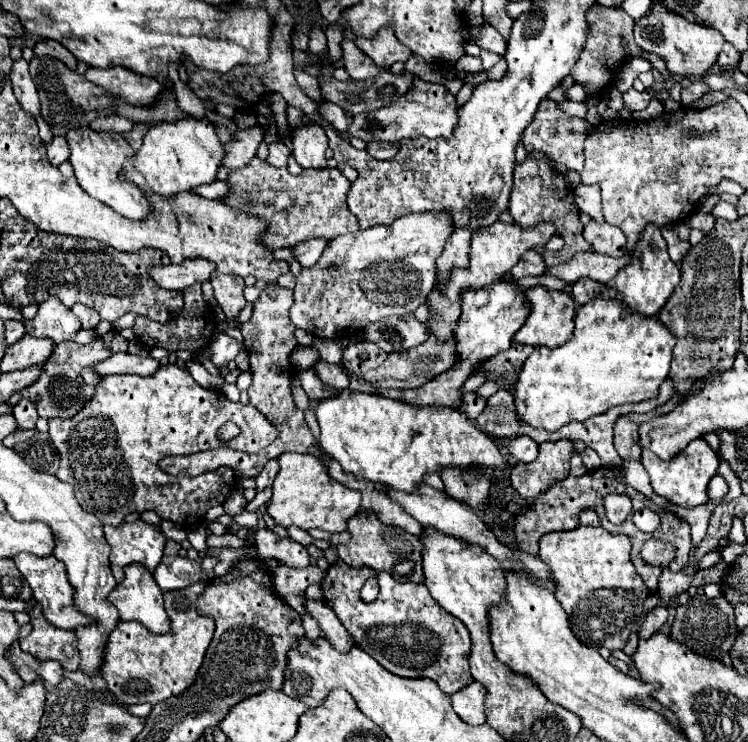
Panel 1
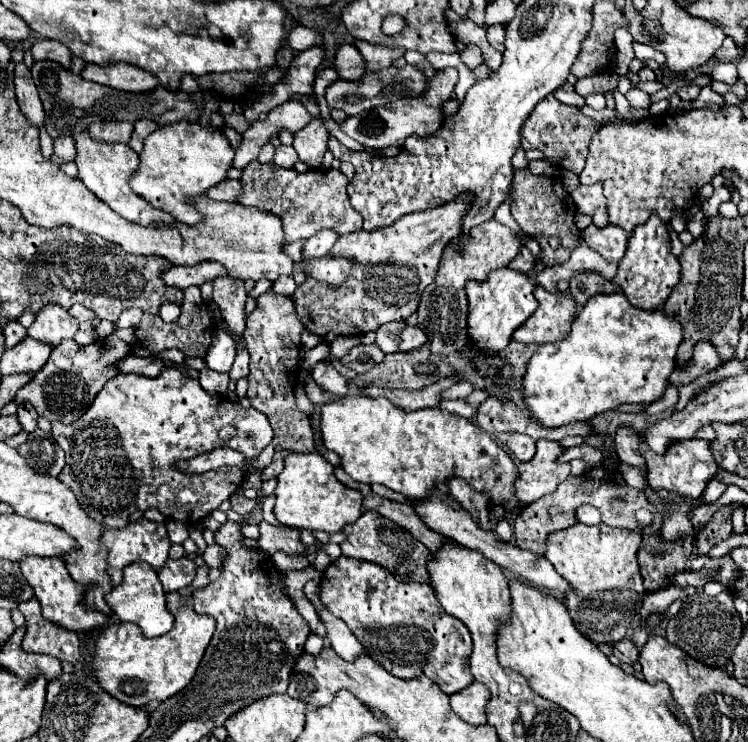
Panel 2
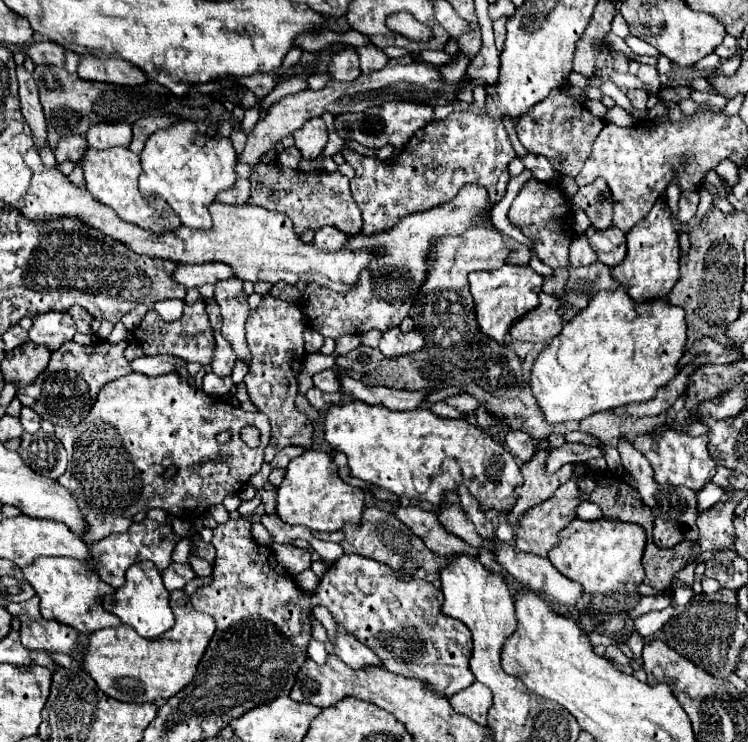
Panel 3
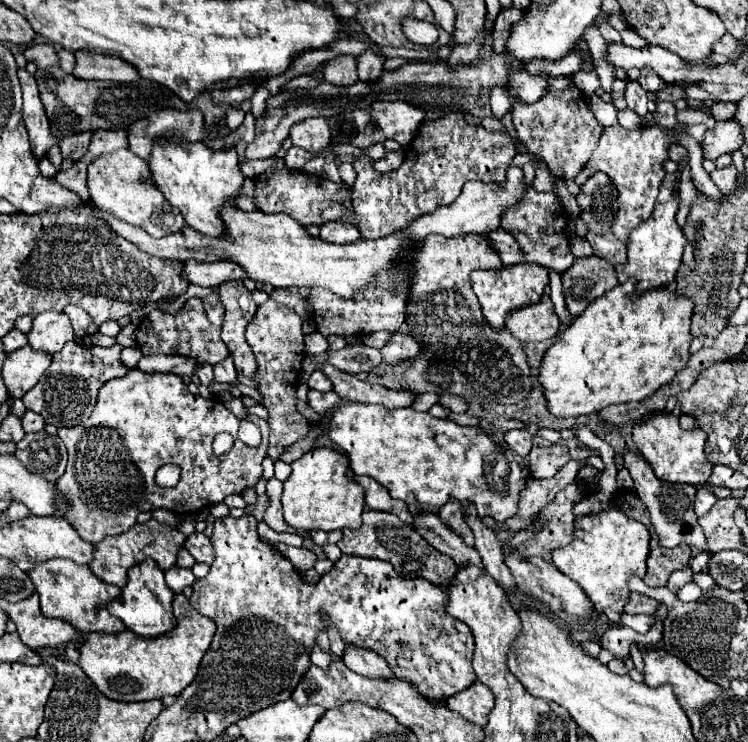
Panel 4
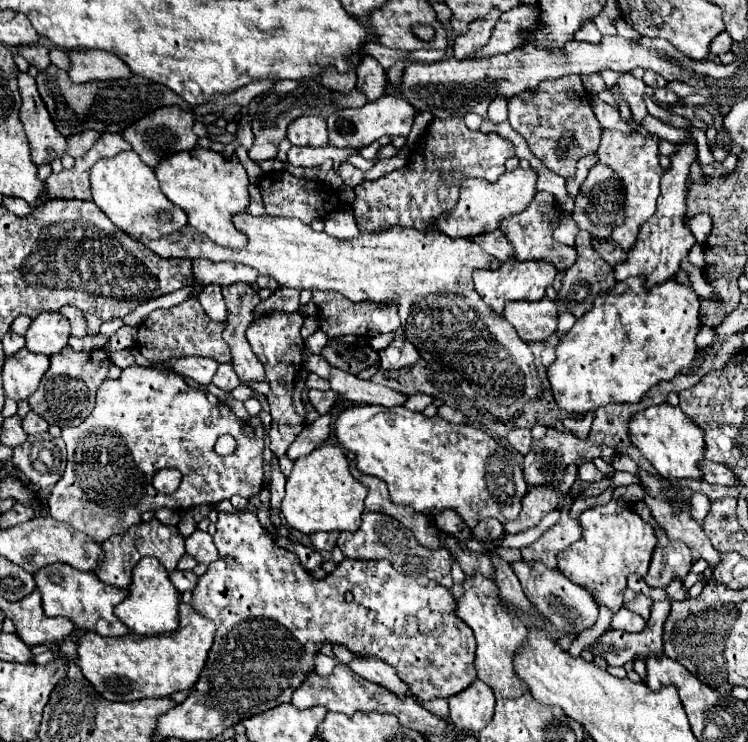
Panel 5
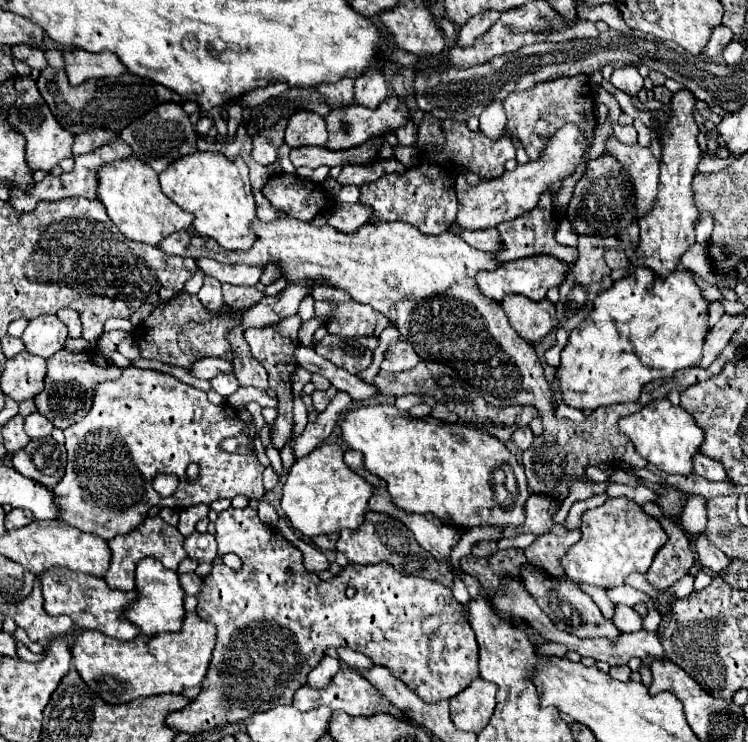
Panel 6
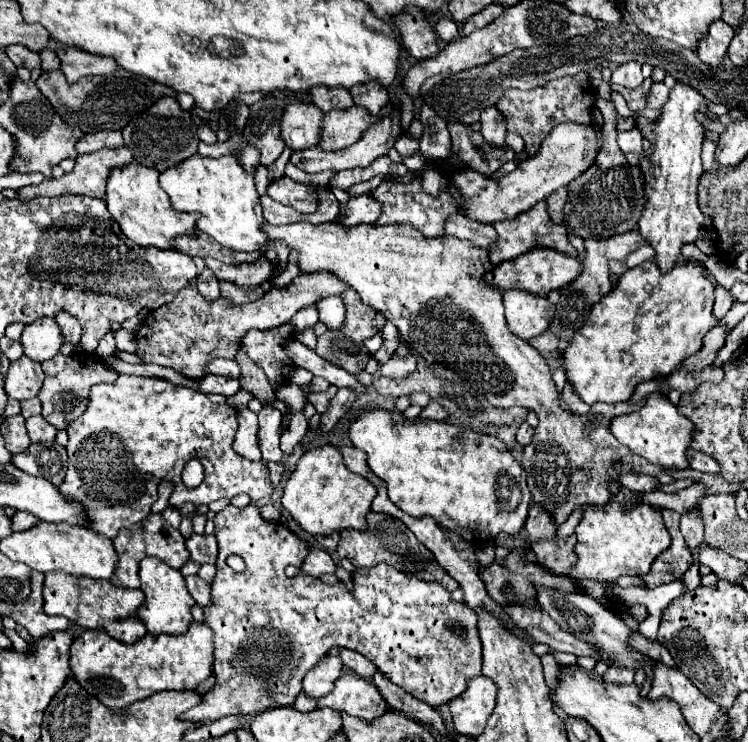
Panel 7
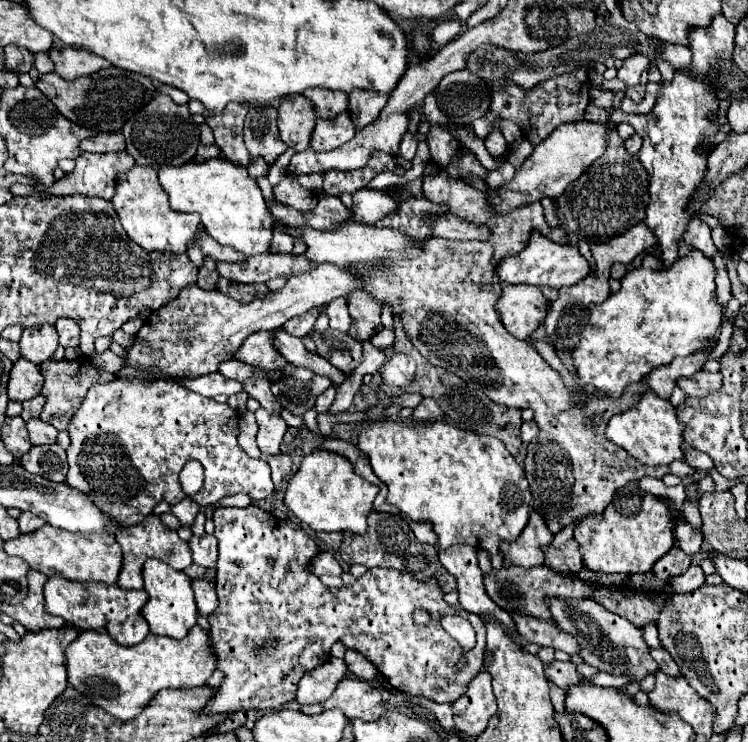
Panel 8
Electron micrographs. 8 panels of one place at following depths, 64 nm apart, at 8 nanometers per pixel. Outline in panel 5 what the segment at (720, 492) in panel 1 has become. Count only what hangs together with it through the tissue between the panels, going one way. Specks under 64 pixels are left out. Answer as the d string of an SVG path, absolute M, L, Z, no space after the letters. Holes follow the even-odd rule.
M694 494L692 500L690 500L690 514L692 518L702 524L706 514L708 514L708 508L710 508L710 500L704 496L704 494Z

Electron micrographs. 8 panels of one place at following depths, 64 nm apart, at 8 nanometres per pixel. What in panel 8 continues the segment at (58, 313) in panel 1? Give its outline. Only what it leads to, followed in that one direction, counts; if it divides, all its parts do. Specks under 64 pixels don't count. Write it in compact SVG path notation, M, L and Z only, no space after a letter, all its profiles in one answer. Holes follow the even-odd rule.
M50 324L44 328L28 328L22 332L20 354L28 362L42 364L54 354L56 348L58 348L58 334L56 328Z

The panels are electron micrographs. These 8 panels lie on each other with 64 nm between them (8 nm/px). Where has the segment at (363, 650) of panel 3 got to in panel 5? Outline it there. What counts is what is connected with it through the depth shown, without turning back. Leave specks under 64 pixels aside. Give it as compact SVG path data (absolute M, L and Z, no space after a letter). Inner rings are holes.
M358 656L356 660L350 662L350 668L360 674L362 678L366 678L368 682L374 682L382 688L386 688L388 692L392 692L394 696L398 696L400 700L412 696L416 700L416 696L410 692L410 688L396 676L396 672L392 670L392 666L384 664L382 660L376 660L376 658L364 658L364 656Z

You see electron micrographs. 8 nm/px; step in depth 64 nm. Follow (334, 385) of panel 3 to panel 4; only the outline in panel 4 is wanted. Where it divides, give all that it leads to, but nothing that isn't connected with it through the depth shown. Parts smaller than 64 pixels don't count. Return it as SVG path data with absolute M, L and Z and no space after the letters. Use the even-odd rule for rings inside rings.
M312 372L308 378L308 386L312 390L320 390L320 392L330 392L332 390L332 382L322 374L322 372Z

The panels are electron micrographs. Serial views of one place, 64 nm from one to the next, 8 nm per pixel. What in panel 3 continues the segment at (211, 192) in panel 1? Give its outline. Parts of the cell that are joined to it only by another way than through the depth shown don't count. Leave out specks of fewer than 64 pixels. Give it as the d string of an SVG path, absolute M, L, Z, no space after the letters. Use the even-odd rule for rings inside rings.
M240 178L234 188L218 194L218 200L228 204L248 204L248 198L250 198L250 182L244 178Z

